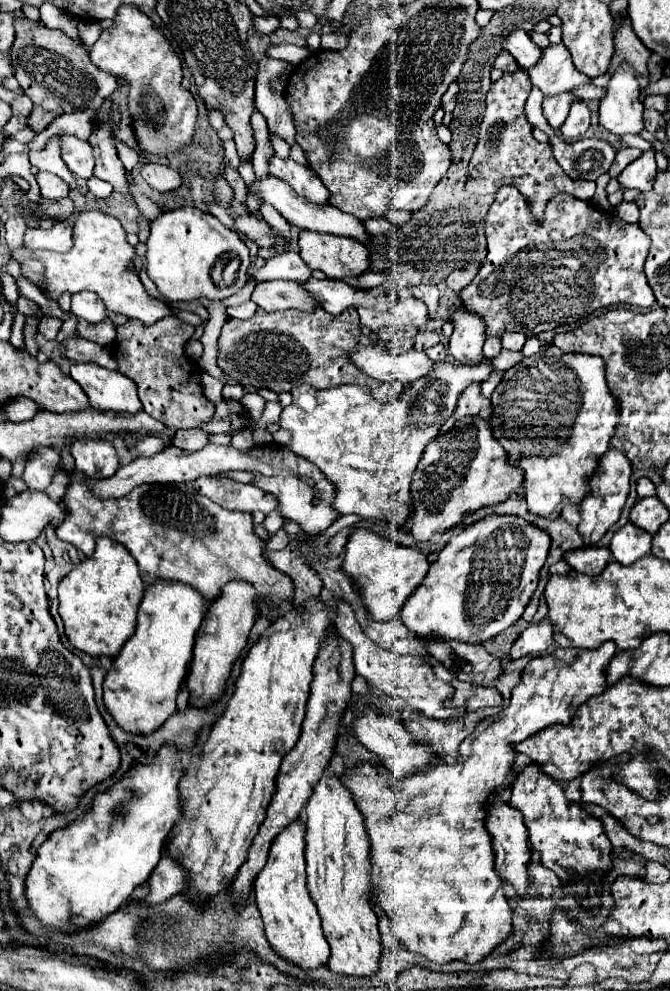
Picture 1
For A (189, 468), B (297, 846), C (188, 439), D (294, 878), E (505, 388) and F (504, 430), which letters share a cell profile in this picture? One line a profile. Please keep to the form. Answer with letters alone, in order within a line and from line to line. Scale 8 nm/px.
A
B D
C
E F

